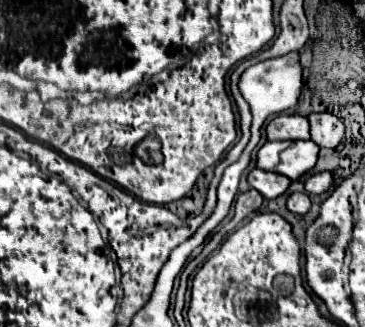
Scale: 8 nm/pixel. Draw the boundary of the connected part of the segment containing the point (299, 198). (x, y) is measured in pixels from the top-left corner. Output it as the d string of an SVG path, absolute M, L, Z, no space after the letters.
M294 192L288 196L288 202L286 202L286 208L294 214L306 214L310 210L310 198L306 194L300 194L300 192Z

